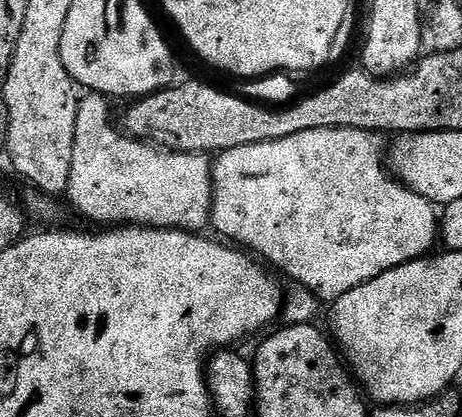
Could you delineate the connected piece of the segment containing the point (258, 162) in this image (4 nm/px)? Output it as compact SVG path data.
M315 128L311 132L295 132L295 136L287 136L283 140L271 140L263 144L247 144L243 148L222 150L216 155L213 162L213 207L209 217L212 229L217 229L222 234L218 234L222 239L238 247L248 248L258 259L268 263L274 271L282 270L291 281L298 282L299 285L306 286L310 290L293 290L290 294L288 291L287 301L283 306L283 318L288 325L307 326L316 323L318 321L317 298L322 298L326 304L332 304L347 292L351 292L351 288L359 288L359 284L367 284L367 280L375 280L375 276L383 272L391 272L391 268L399 268L411 260L424 258L434 249L432 246L437 242L436 212L438 211L434 203L428 202L423 196L406 188L390 173L387 169L387 142L385 146L384 141L386 142L386 139L373 130Z

